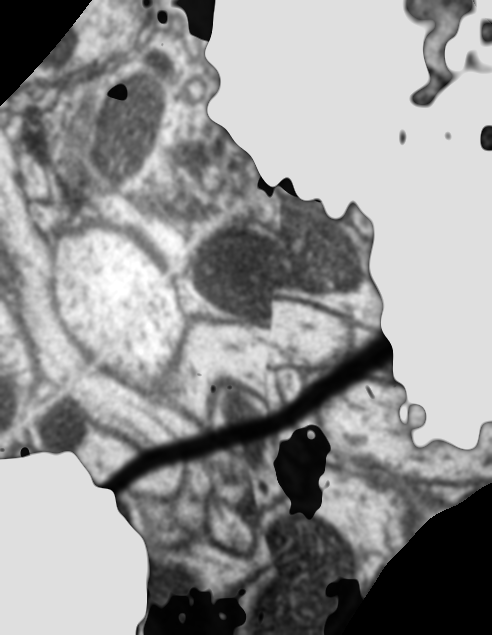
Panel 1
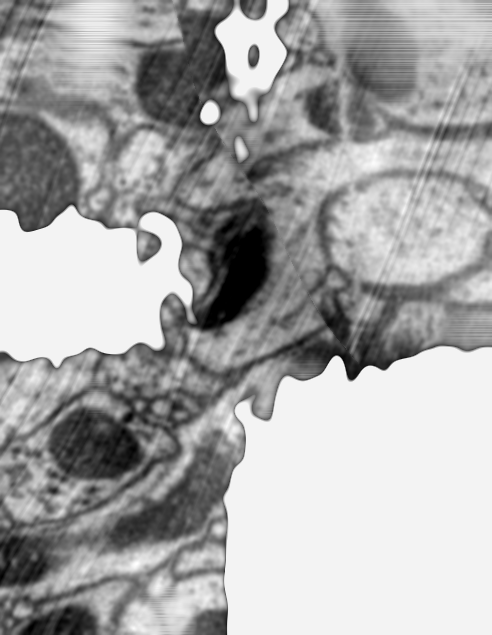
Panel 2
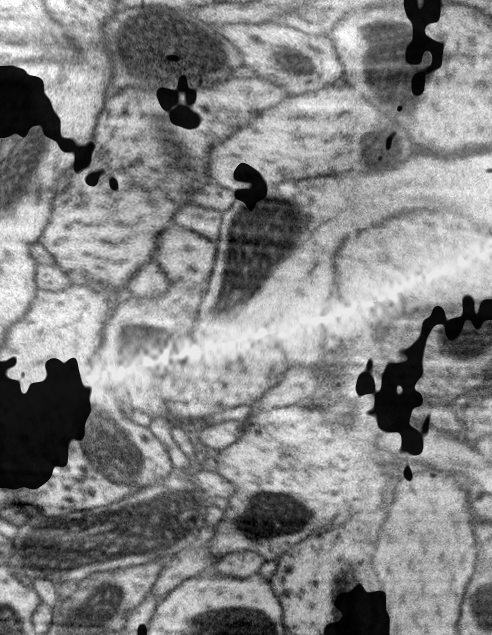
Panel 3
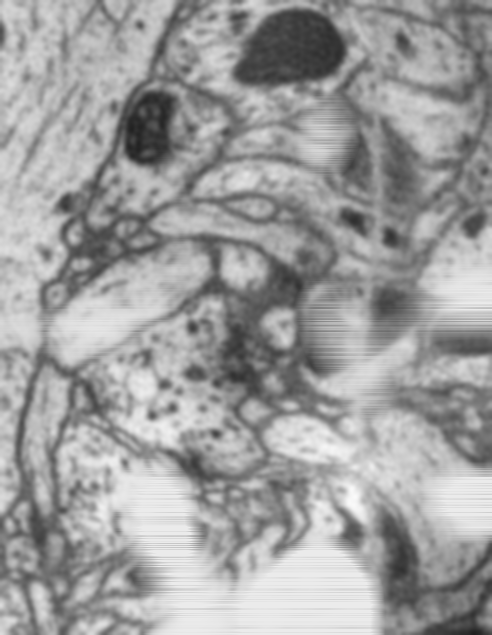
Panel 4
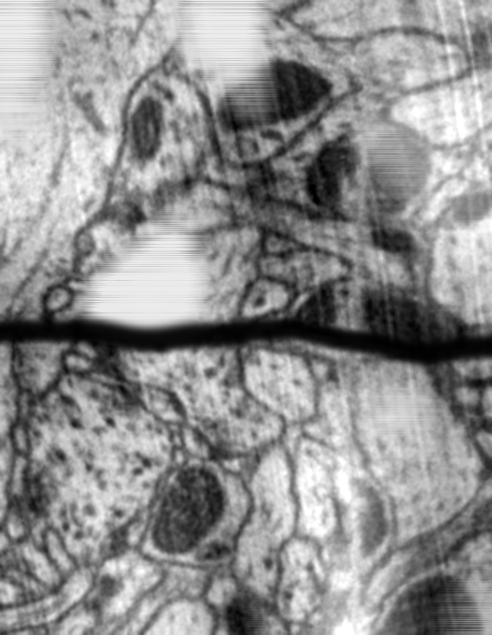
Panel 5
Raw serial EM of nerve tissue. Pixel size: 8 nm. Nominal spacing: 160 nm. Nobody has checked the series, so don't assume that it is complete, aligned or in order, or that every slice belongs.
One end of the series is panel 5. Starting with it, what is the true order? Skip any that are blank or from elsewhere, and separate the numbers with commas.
5, 4, 3, 2, 1

